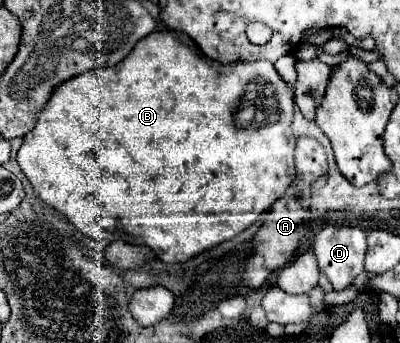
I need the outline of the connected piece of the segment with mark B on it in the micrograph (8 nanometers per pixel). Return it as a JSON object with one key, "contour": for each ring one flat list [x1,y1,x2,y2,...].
{"contour":[[159,29,143,37,131,53,113,67,97,67,93,71,85,71,67,79,65,83,57,85,45,103,41,115,37,117,35,127,23,137,23,145,19,147,17,161,31,181,35,193,51,207,61,211,69,221,91,239,107,239,107,241,125,241,125,243,139,243,151,247,151,251,163,263,183,263,197,253,219,245,223,241,233,239,251,224,255,223,259,214,267,211,277,199,285,195,291,181,295,179,295,137,291,133,293,121,293,89,281,79,275,65,271,61,235,61,235,63,219,63,211,61,203,55,203,51,185,41,189,39,187,33,175,29]]}

